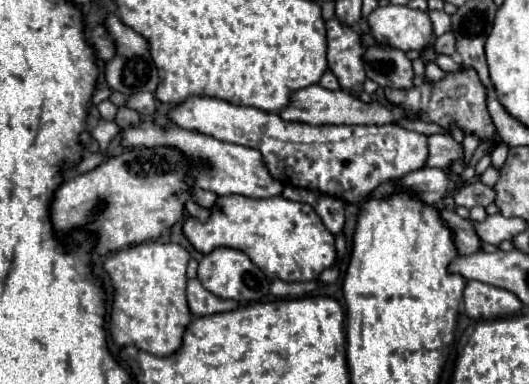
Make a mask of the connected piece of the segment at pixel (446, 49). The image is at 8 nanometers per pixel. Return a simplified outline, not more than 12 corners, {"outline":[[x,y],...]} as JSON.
{"outline":[[455,32],[439,36],[433,48],[437,54],[455,52]]}

